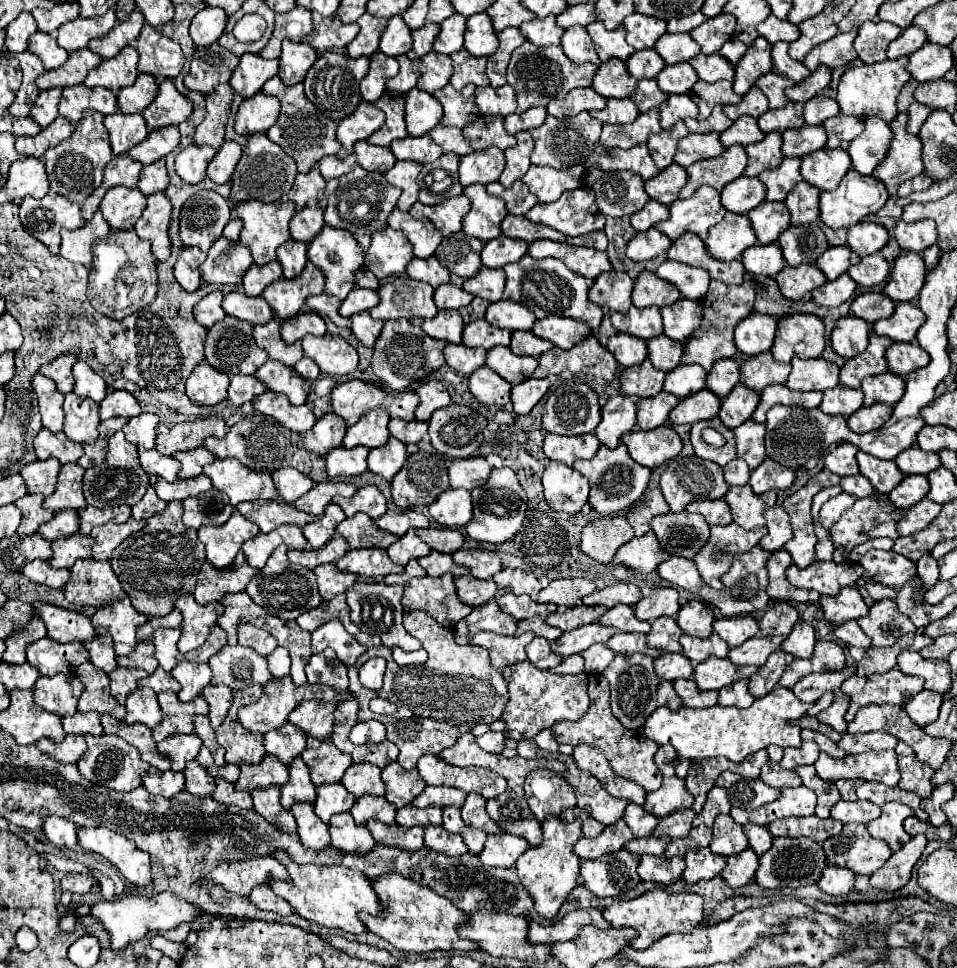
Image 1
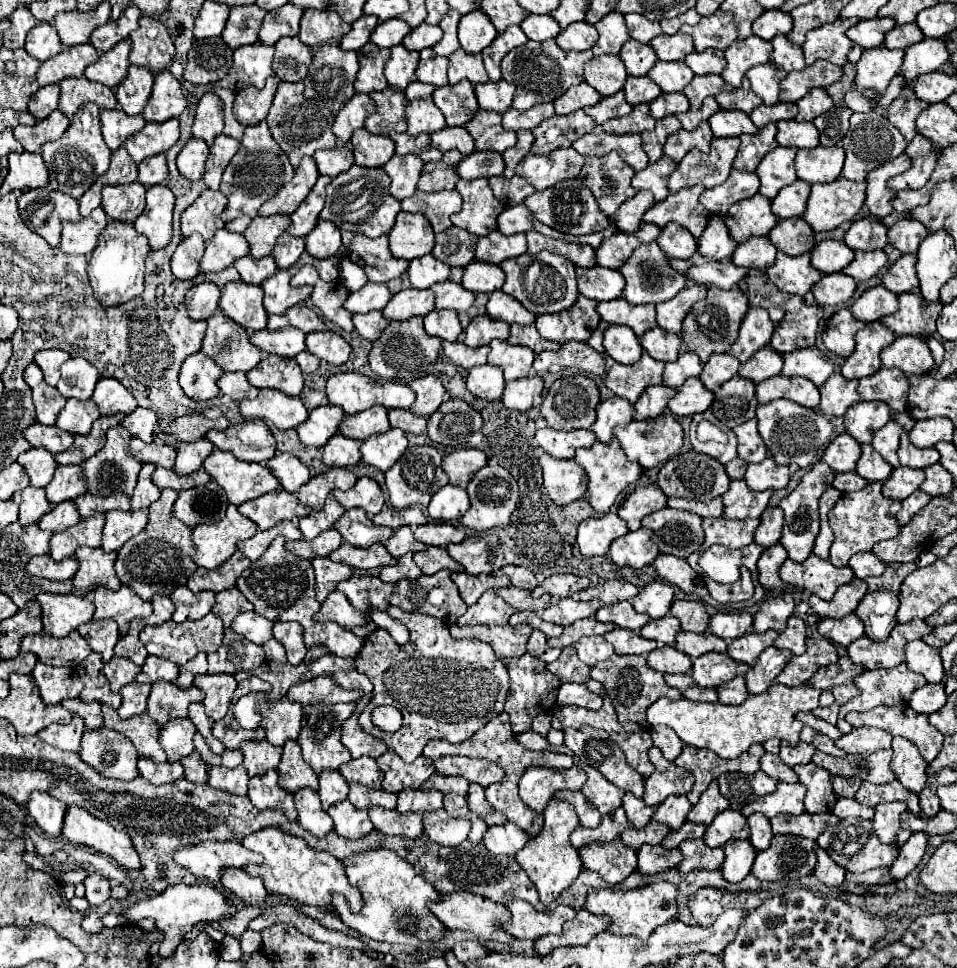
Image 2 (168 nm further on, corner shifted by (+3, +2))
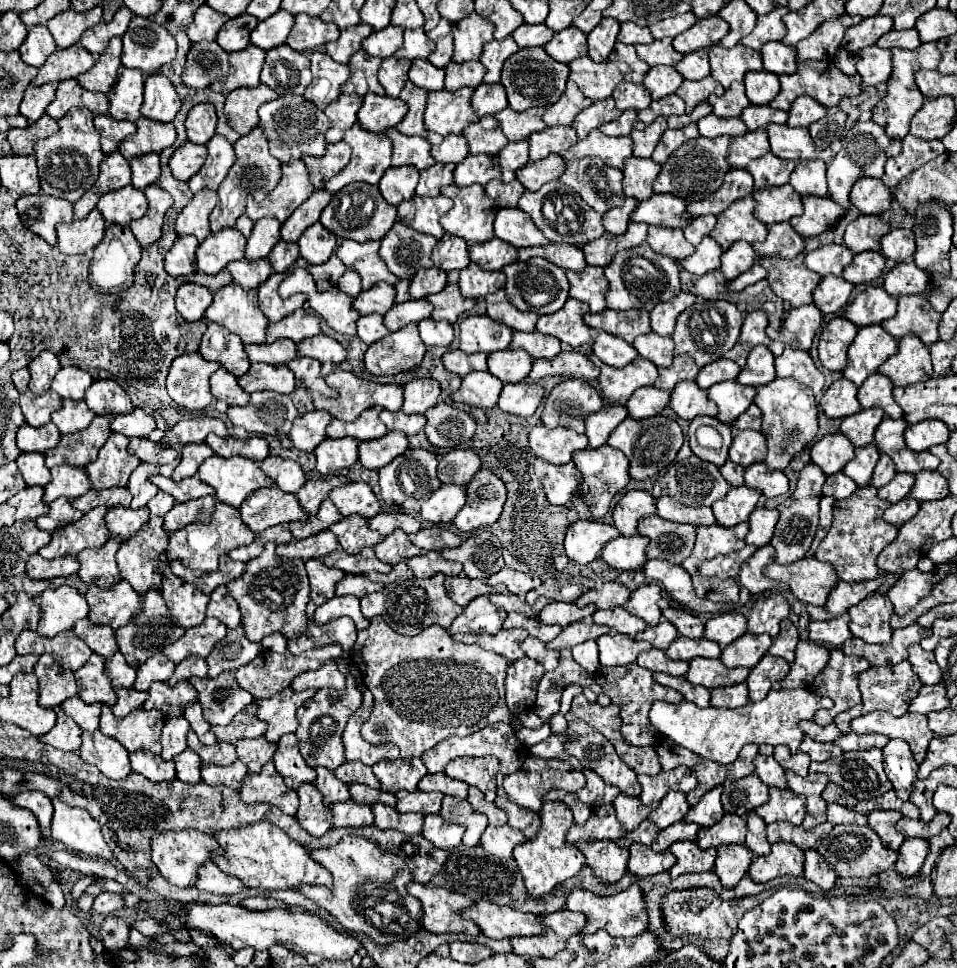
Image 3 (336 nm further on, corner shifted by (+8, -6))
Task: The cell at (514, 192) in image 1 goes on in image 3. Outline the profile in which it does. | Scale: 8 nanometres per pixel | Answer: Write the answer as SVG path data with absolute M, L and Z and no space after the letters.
M490 180L484 190L496 202L498 208L506 208L506 206L514 208L526 188L518 180L512 180L508 184L504 184L502 180Z

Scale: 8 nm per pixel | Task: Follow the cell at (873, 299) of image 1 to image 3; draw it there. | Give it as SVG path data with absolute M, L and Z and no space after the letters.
M866 288L860 292L854 302L846 308L846 318L858 328L880 324L886 318L892 318L896 310L896 298L890 296L884 288Z

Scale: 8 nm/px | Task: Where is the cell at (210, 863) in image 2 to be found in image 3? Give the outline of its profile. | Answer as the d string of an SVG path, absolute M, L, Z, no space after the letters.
M160 830L156 836L152 836L152 862L170 884L180 888L194 886L194 870L198 870L204 860L210 860L210 854L222 854L222 848L212 834L198 830Z

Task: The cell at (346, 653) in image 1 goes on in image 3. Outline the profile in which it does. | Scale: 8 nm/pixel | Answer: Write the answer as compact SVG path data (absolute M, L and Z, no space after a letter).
M268 542L264 552L246 564L244 574L236 580L230 580L226 588L240 606L246 636L252 642L260 642L272 632L282 632L286 638L298 638L306 632L306 604L310 600L310 586L304 560L278 556L274 542Z

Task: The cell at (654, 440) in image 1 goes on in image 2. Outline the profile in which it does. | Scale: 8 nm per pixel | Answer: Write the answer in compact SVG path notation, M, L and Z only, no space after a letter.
M661 414L655 420L641 420L641 422L633 420L627 426L615 428L615 438L619 440L623 452L627 454L627 458L631 462L637 462L645 470L649 470L649 468L655 468L655 466L667 462L669 458L673 458L677 454L677 450L683 446L683 428L673 416Z

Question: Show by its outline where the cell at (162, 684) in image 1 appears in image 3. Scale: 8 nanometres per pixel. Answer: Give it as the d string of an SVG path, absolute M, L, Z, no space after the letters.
M156 654L154 658L148 658L140 668L138 668L138 678L134 682L136 690L148 690L152 682L160 680L166 682L172 672L174 672L174 662L170 662L164 654Z

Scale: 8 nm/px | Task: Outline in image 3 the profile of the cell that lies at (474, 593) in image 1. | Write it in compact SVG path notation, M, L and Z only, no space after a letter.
M464 574L448 576L444 584L446 584L446 590L448 590L450 598L464 608L478 596L490 596L494 592L504 592L506 590L506 586L502 586L502 584L490 586L490 584L486 584L486 580L472 580Z

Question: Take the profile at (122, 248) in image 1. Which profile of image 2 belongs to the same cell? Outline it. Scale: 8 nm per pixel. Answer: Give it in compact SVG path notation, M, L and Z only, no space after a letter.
M111 220L97 236L97 246L87 266L95 300L99 300L103 306L121 306L123 302L137 298L143 292L145 258L149 250L151 248L147 244L147 238L141 236L133 226L129 226L127 222Z

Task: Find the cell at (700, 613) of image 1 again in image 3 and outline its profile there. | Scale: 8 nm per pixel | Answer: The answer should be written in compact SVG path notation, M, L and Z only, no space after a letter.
M664 608L662 616L668 622L672 622L682 636L686 636L686 638L702 638L704 622L698 616L686 612L686 610L676 610L676 608Z

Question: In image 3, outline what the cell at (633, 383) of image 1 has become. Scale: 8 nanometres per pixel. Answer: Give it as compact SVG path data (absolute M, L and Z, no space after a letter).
M640 356L624 368L610 368L606 364L602 364L600 368L602 372L598 376L598 384L602 388L602 394L610 402L622 406L628 402L634 390L650 386L658 378L658 368L650 360L644 360Z

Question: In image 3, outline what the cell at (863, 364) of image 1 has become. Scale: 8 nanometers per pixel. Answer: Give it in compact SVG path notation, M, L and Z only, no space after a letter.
M866 326L858 330L858 336L850 344L848 350L848 368L844 370L844 378L852 380L856 386L878 372L878 366L886 362L898 350L898 340L890 336L882 326Z

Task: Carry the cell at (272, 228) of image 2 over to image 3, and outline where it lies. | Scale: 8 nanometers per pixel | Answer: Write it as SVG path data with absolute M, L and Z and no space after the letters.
M262 218L260 222L254 222L252 234L246 246L246 258L258 260L268 256L268 252L278 240L280 240L280 222L276 218Z

